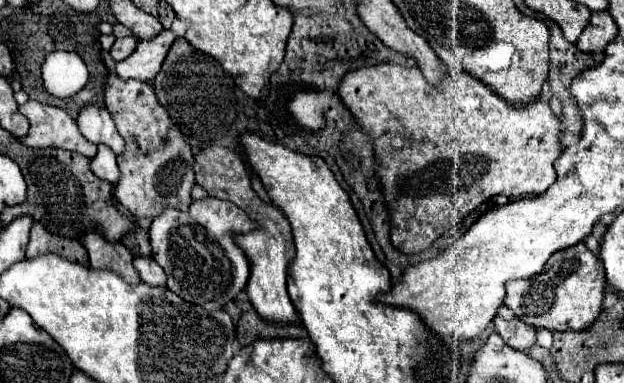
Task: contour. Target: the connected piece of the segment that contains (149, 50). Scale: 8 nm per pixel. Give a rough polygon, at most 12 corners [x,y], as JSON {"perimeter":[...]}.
{"perimeter":[[162,30],[116,64],[122,80],[154,80],[176,38]]}

